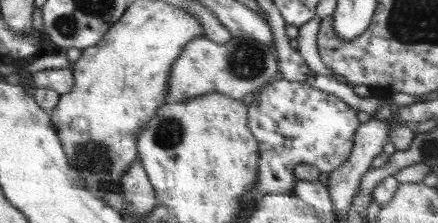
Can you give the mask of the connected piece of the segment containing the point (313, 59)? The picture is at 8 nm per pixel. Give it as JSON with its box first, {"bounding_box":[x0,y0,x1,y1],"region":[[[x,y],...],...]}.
{"bounding_box":[297,16,330,75],"region":[[[315,16],[314,20],[309,20],[306,24],[299,26],[297,51],[301,54],[304,62],[316,74],[325,75],[330,74],[330,68],[322,62],[319,55],[317,34],[320,28],[320,21],[321,19]]]}

